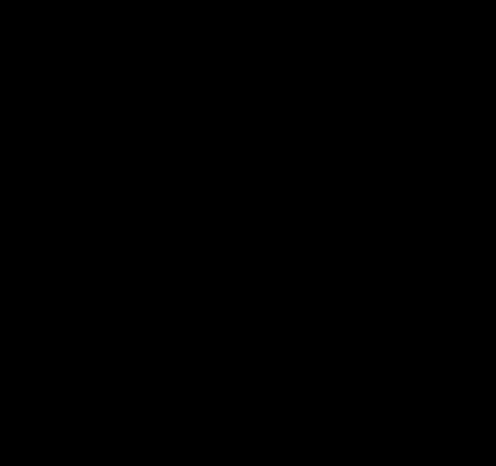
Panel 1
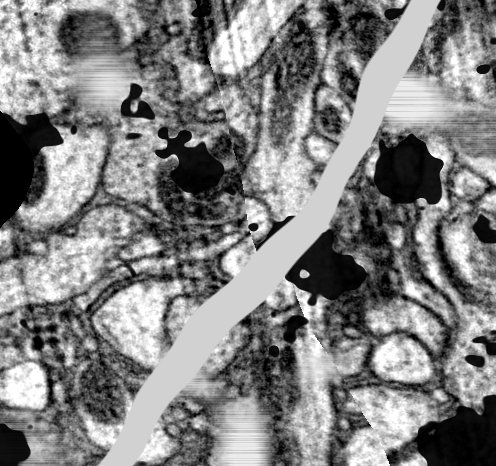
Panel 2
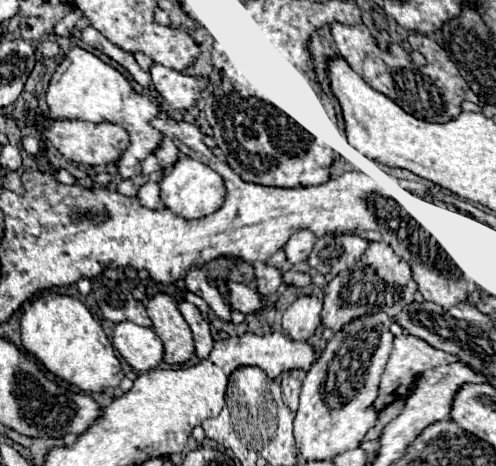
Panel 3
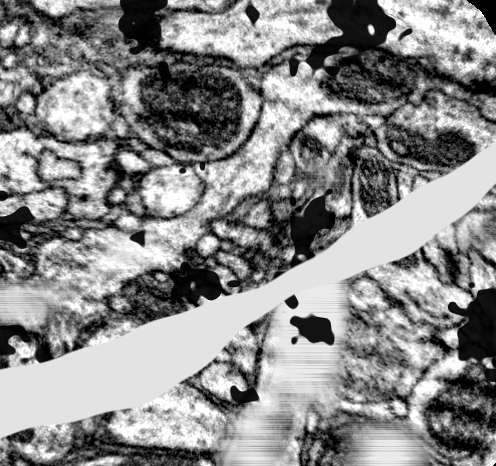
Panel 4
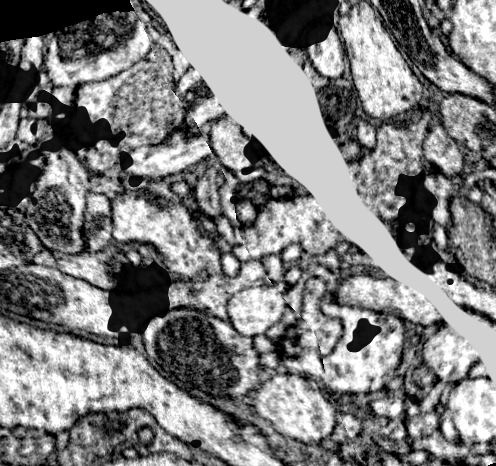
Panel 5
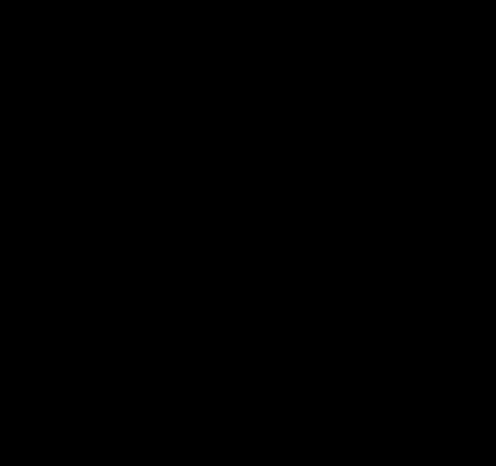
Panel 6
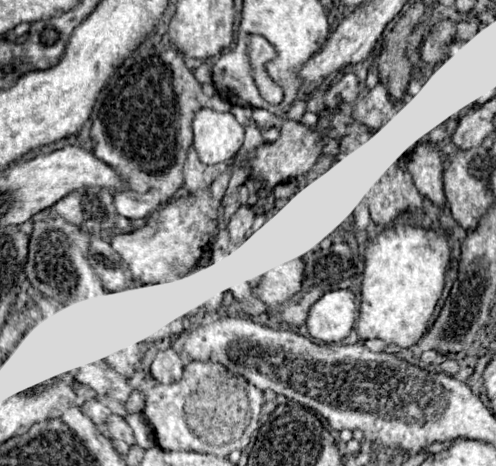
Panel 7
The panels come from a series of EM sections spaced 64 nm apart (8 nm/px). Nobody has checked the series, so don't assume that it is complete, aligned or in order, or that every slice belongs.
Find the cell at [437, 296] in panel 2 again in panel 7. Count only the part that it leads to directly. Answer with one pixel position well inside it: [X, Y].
[241, 220]

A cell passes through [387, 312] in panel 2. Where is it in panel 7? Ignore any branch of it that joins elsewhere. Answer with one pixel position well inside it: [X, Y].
[277, 283]

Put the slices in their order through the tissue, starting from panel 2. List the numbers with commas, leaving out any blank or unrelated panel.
2, 3, 4, 5, 7

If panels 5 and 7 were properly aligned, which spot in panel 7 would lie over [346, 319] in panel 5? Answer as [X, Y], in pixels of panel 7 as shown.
[285, 57]

